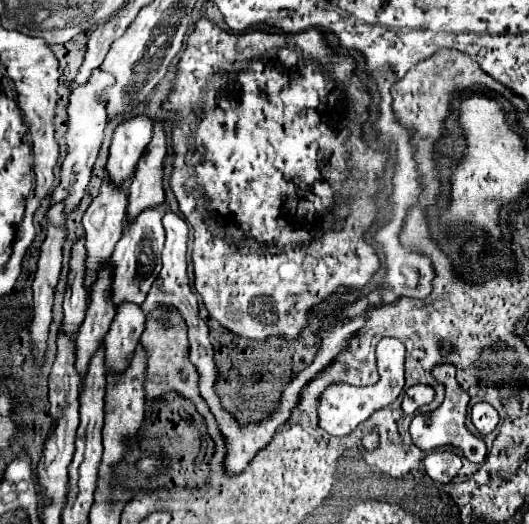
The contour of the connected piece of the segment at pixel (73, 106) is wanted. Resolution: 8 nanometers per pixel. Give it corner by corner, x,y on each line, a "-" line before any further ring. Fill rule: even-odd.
96,69
92,73
92,79
88,85
78,87
72,95
70,95
70,103
68,103
68,129
64,135
66,141
66,157
62,161
60,167
60,185
52,191
50,195
50,205
62,203
64,205
64,215
68,217
72,211
78,209
82,197
86,195
86,187
90,183
90,175
92,175
92,165
96,161
100,143
102,143
102,133
106,127
106,115
104,115
104,103
100,101
100,91
104,89
104,85
112,85
114,77
110,73
104,73
100,69

